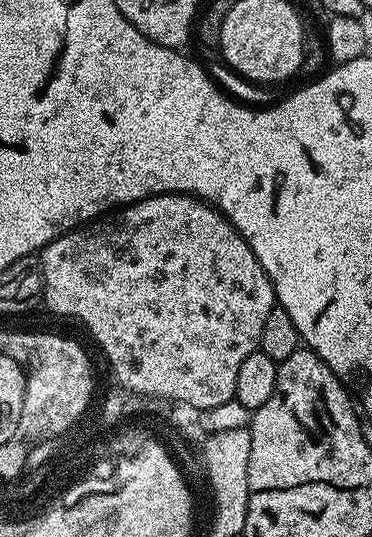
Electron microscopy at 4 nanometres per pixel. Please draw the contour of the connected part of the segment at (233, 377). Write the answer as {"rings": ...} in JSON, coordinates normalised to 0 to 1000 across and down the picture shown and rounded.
{"rings":[[[422,359],[366,374],[358,382],[336,382],[145,445],[105,473],[105,480],[118,514],[116,566],[121,570],[129,566],[156,588],[196,590],[237,611],[237,620],[247,626],[239,629],[282,650],[288,678],[301,678],[301,695],[325,719],[382,737],[427,741],[444,750],[468,745],[522,750],[538,764],[586,758],[586,750],[608,750],[632,741],[640,691],[651,685],[661,661],[691,655],[715,590],[745,566],[742,546],[731,540],[726,520],[694,490],[661,445],[651,445],[642,430],[613,413],[613,406],[589,389],[527,367],[508,367],[503,359]]]}

